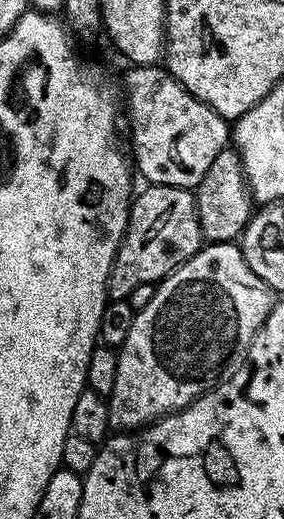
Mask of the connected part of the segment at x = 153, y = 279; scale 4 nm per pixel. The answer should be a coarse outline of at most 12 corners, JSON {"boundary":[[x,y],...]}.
{"boundary":[[192,189],[130,201],[107,295],[158,285],[204,243]]}

